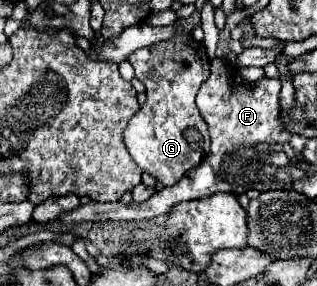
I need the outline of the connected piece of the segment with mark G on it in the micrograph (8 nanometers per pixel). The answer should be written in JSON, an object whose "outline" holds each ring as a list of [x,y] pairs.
{"outline":[[[181,34],[181,36],[173,36],[171,40],[165,40],[163,44],[155,44],[151,48],[135,50],[129,56],[129,62],[131,62],[133,70],[135,70],[135,78],[141,80],[145,84],[145,88],[147,88],[145,90],[147,102],[129,120],[129,124],[125,128],[125,146],[127,146],[127,152],[131,154],[131,158],[135,160],[135,164],[143,172],[151,174],[163,186],[173,186],[191,168],[195,168],[203,160],[203,156],[207,154],[207,150],[209,150],[207,124],[205,124],[205,120],[201,120],[201,114],[199,114],[199,110],[195,106],[197,90],[201,88],[201,84],[209,76],[209,56],[207,56],[207,50],[205,50],[205,46],[201,42],[197,42],[189,34]]]}

